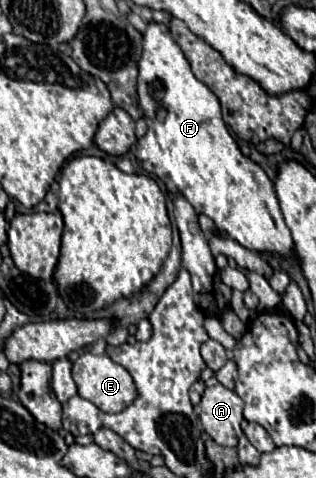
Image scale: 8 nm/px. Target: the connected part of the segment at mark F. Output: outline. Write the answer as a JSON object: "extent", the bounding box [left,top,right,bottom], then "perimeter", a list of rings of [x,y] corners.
{"extent":[132,22,292,256],"perimeter":[[[148,22],[146,32],[142,34],[138,72],[138,100],[140,108],[144,110],[144,120],[148,124],[148,132],[144,134],[144,138],[140,138],[138,144],[132,146],[132,154],[136,156],[138,164],[146,172],[156,174],[166,184],[170,194],[180,192],[182,196],[186,196],[198,214],[206,214],[208,218],[212,218],[220,230],[224,230],[230,238],[234,238],[248,250],[268,250],[292,256],[292,236],[284,224],[276,190],[272,188],[274,184],[258,164],[240,154],[238,144],[234,142],[222,120],[216,94],[192,74],[180,46],[172,40],[170,23],[166,26],[158,22]]]}

